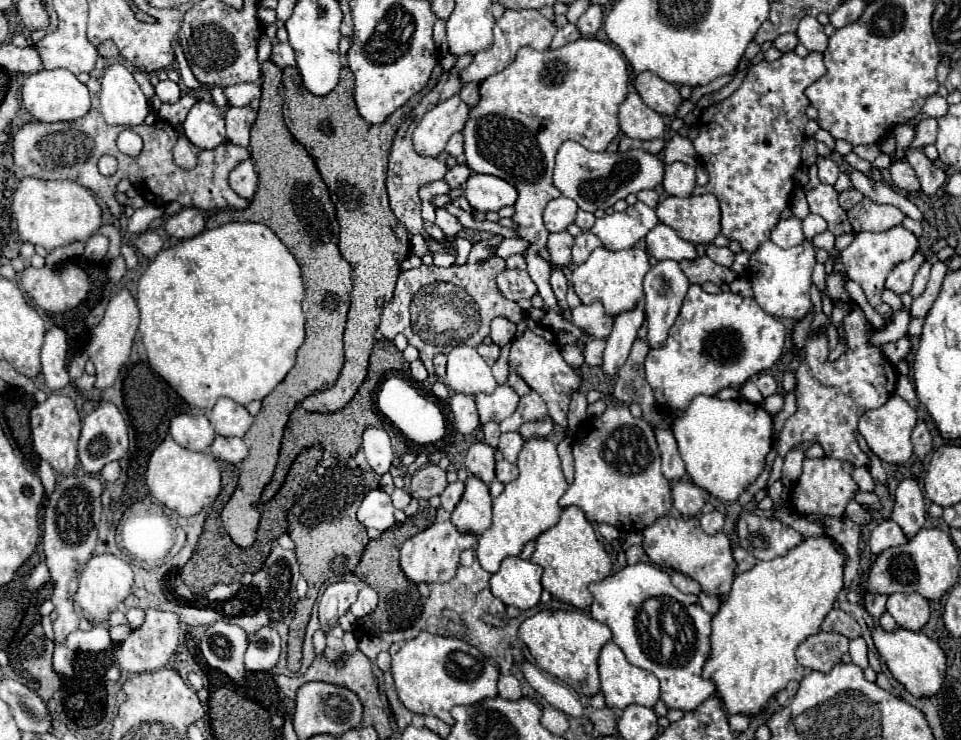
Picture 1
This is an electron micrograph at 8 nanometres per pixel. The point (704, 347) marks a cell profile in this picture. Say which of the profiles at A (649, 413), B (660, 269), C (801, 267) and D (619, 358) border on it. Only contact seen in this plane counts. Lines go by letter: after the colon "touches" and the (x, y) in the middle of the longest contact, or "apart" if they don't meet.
A: touches (647, 381)
B: touches (674, 322)
C: touches (764, 309)
D: apart

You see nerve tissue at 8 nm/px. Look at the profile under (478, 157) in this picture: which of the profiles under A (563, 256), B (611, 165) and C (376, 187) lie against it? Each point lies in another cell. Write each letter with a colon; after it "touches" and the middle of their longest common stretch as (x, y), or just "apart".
A: touches (546, 240)
B: touches (556, 154)
C: apart

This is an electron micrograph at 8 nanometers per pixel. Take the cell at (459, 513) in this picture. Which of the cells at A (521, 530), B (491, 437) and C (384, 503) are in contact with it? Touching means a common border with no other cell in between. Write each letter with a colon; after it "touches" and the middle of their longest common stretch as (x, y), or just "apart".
A: touches (491, 518)
B: apart
C: apart

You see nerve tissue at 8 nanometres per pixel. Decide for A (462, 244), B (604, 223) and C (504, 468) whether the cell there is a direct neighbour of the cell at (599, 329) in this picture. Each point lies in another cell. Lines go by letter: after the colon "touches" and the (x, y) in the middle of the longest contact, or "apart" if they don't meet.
A: apart
B: apart
C: apart

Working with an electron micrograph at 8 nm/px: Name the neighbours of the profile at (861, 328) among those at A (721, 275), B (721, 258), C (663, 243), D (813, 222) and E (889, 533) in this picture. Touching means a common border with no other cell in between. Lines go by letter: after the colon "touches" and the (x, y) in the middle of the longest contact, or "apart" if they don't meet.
A: apart
B: apart
C: apart
D: apart
E: apart

